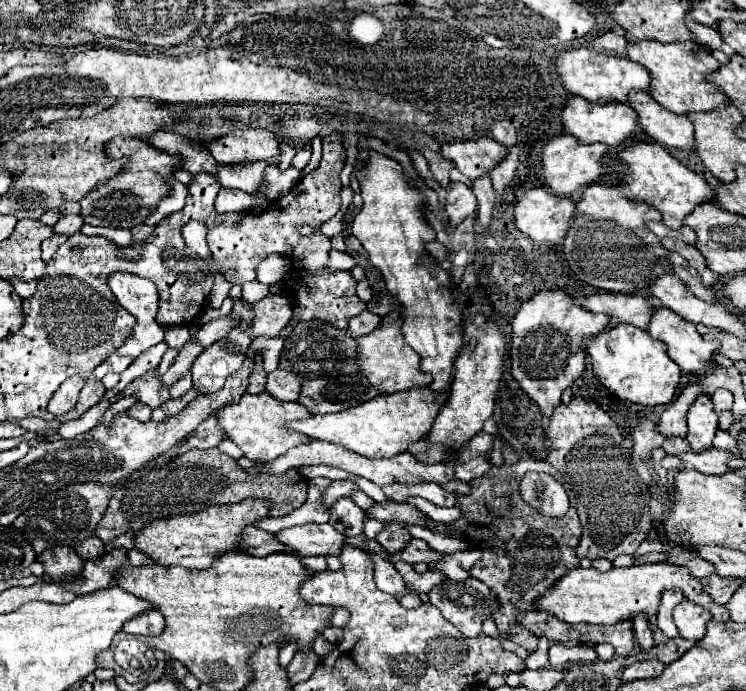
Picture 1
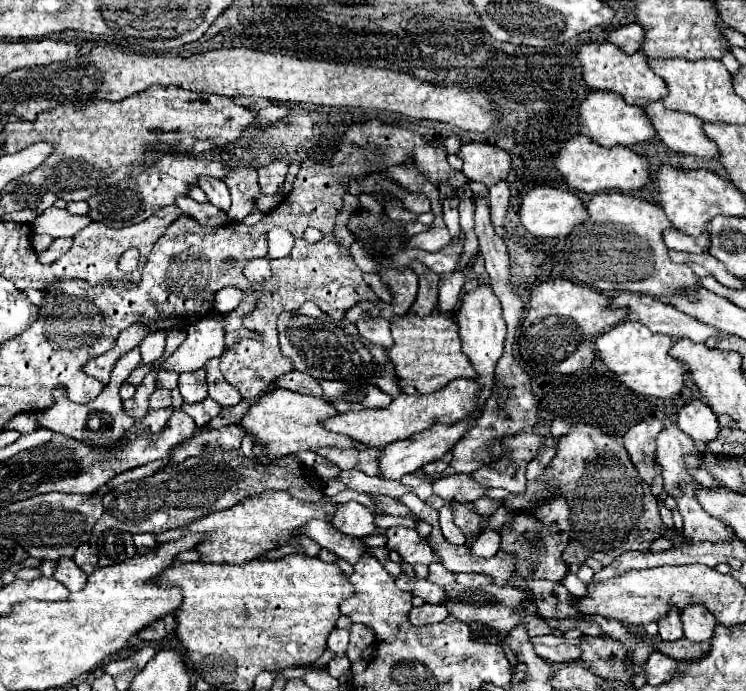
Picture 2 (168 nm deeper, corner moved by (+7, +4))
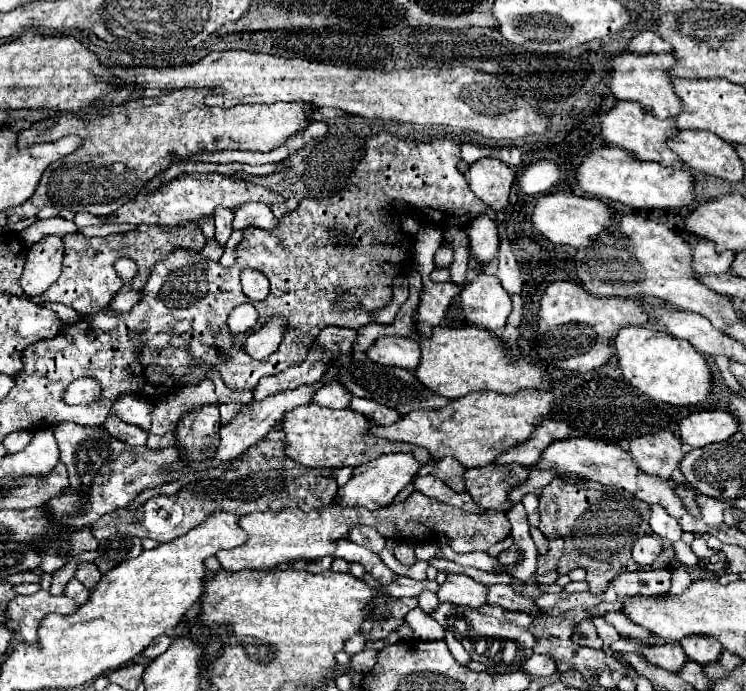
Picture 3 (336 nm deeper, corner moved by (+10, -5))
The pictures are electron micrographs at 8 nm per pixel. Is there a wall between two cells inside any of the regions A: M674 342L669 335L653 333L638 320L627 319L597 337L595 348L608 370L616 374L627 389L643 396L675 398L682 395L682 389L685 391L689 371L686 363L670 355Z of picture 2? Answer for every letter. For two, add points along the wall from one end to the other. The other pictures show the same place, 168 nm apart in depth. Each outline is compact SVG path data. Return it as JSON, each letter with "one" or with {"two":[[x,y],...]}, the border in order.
{"A":"one"}

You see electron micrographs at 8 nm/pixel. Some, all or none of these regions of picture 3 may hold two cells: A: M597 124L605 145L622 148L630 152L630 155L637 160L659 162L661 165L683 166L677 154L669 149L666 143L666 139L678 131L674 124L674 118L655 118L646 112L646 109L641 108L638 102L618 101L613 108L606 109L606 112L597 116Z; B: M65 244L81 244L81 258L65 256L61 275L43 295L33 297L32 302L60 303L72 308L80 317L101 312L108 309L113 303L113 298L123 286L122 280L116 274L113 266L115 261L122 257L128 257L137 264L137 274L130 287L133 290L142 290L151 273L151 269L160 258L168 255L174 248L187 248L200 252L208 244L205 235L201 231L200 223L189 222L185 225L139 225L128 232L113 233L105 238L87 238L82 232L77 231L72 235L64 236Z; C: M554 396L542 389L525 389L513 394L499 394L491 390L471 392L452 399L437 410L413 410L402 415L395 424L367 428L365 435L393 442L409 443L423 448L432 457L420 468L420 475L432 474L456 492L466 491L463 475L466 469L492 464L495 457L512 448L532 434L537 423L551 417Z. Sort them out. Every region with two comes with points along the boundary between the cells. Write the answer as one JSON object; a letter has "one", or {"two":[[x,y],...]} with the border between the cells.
{"A":"one","B":"one","C":{"two":[[432,460],[445,456],[453,457],[465,469]]}}

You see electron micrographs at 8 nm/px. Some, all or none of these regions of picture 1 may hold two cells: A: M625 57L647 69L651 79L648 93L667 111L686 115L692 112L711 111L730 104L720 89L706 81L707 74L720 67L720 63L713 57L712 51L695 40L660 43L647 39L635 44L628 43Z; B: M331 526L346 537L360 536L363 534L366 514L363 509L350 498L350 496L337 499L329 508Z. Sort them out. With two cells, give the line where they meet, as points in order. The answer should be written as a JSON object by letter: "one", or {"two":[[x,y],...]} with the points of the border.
{"A":"one","B":"one"}

